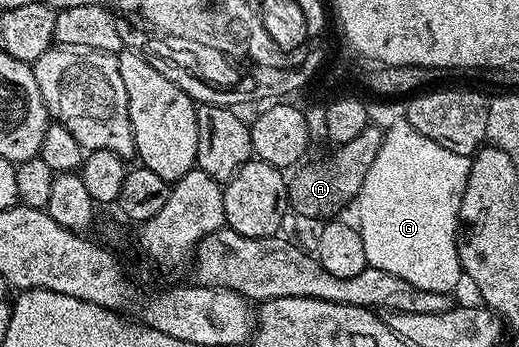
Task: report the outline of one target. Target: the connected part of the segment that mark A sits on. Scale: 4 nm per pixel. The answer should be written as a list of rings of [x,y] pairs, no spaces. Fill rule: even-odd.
[[[369,123],[357,139],[342,142],[341,147],[328,161],[320,165],[307,165],[294,170],[287,187],[287,200],[290,208],[295,209],[303,217],[323,217],[331,219],[346,201],[354,202],[358,198],[361,187],[365,183],[365,175],[369,175],[369,167],[373,167],[373,159],[377,159],[377,151],[381,151],[384,130],[378,129],[375,123]]]

